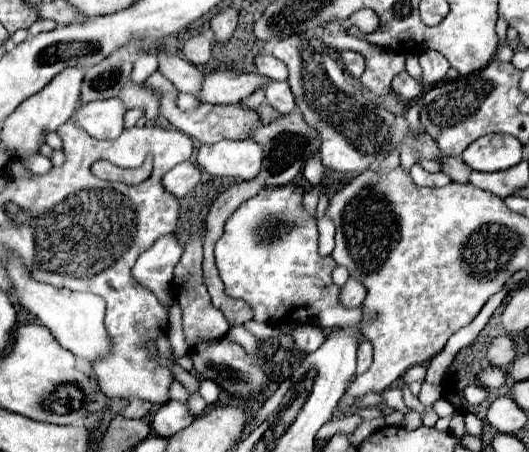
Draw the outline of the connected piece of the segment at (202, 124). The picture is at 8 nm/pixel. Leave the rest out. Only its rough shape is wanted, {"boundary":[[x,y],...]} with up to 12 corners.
{"boundary":[[161,73],[145,85],[161,91],[161,115],[203,145],[221,137],[247,139],[261,125],[259,111],[199,105],[181,111],[177,89]]}

